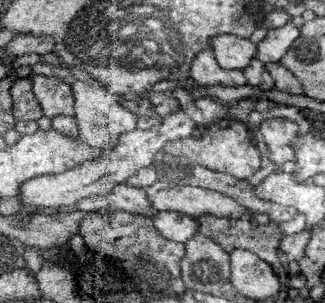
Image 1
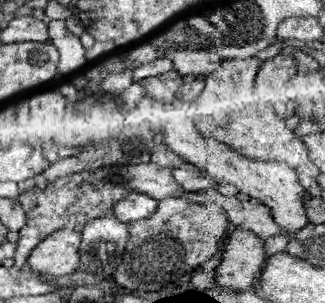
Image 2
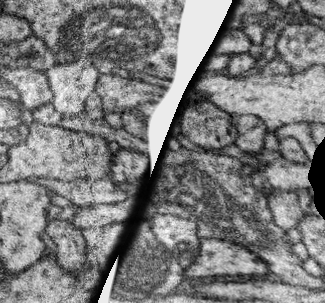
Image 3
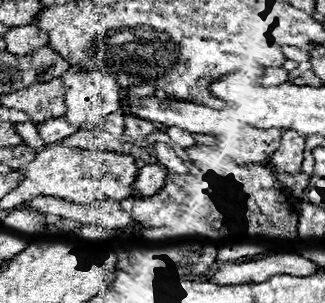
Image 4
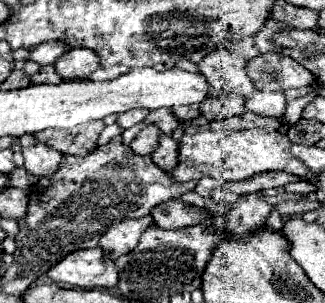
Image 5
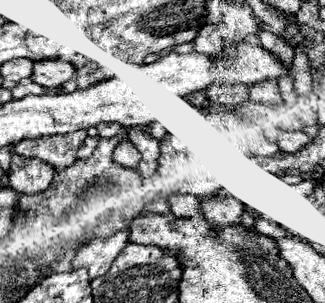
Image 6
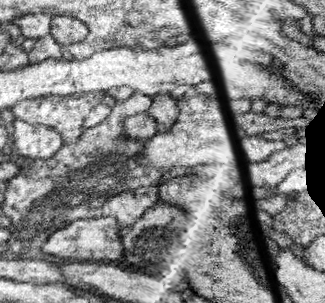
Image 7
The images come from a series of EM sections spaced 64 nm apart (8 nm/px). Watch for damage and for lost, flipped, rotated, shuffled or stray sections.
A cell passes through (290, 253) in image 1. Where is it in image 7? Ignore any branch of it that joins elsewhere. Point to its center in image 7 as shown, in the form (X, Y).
(1, 173)

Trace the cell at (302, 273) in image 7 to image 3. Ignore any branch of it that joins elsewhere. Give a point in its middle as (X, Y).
(22, 206)

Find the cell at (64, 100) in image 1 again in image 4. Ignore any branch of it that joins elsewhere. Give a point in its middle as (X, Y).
(44, 103)

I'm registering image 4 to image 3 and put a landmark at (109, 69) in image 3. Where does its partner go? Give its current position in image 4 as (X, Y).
(132, 89)

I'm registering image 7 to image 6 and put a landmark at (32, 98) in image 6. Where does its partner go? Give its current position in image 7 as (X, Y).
(52, 60)

